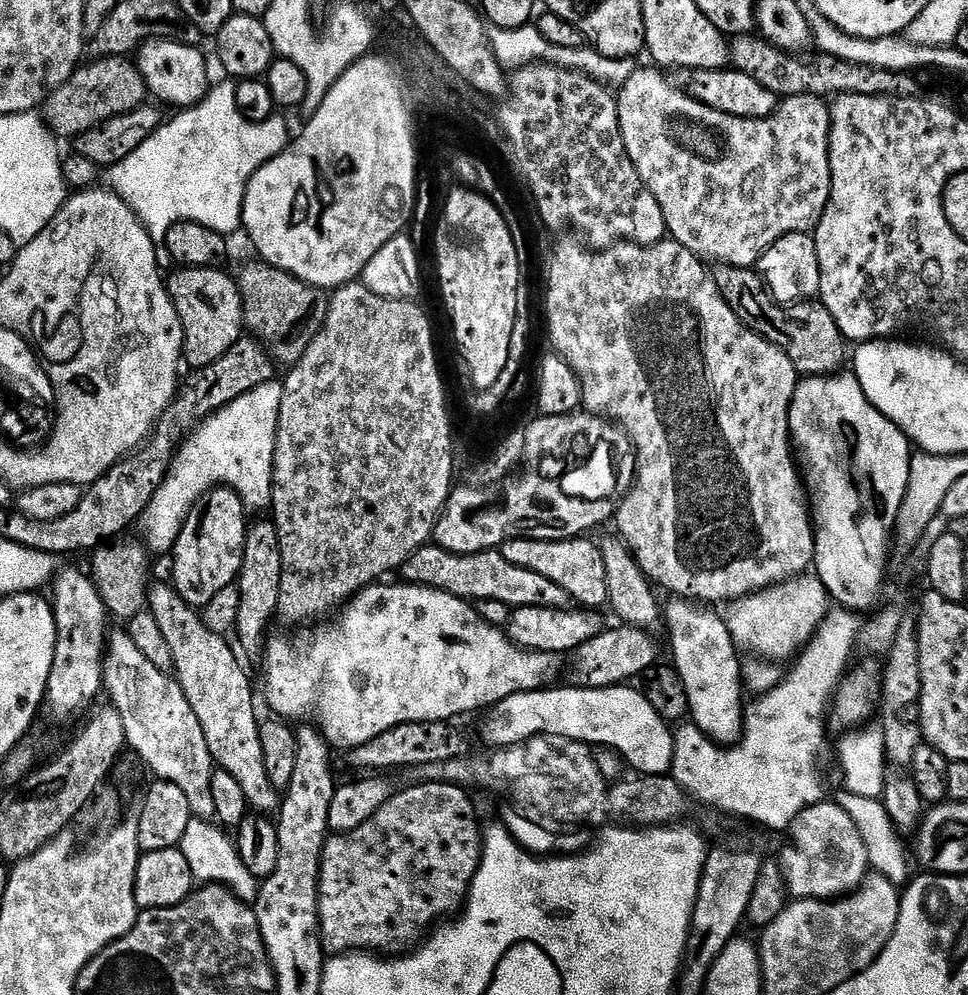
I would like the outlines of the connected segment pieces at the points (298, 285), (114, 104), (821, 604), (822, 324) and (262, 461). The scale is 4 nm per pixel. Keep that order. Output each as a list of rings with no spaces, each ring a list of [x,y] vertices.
[[[255,263],[246,265],[238,275],[245,329],[264,345],[277,365],[297,364],[324,325],[329,297],[321,289],[294,278],[273,264]]]
[[[106,56],[88,63],[92,64],[85,63],[77,67],[76,73],[65,84],[49,92],[48,99],[42,106],[44,121],[57,137],[81,136],[86,130],[118,114],[126,114],[145,103],[144,79],[131,59],[123,56]]]
[[[801,574],[779,586],[753,592],[729,608],[732,609],[726,612],[726,623],[741,653],[773,662],[791,661],[803,652],[828,615],[830,597],[819,576]]]
[[[731,266],[721,267],[719,271],[715,273],[716,285],[722,298],[726,298],[726,306],[730,306],[730,310],[734,310],[734,314],[738,314],[738,318],[751,332],[756,332],[762,339],[771,342],[775,348],[781,348],[790,358],[790,362],[794,362],[797,373],[804,376],[831,376],[843,369],[840,367],[846,364],[846,356],[844,360],[846,341],[838,330],[838,322],[834,322],[830,310],[826,310],[824,304],[819,302],[801,302],[791,306],[778,304],[768,295],[768,290],[765,288],[763,280],[760,279],[759,271]]]
[[[279,379],[267,380],[262,386],[254,386],[242,398],[234,398],[226,406],[222,406],[201,424],[192,429],[191,434],[177,447],[168,472],[210,472],[210,487],[221,486],[233,488],[240,495],[245,509],[267,509],[272,502],[272,475],[274,474],[274,450],[276,449],[276,431],[278,430],[278,414],[282,406],[283,383]]]

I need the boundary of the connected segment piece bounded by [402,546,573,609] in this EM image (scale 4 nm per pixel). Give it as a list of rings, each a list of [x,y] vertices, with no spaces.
[[[425,546],[418,549],[404,563],[403,579],[410,584],[421,584],[423,588],[436,588],[439,592],[449,592],[469,602],[476,600],[493,600],[496,604],[508,604],[509,609],[526,606],[542,606],[543,608],[567,608],[573,603],[569,592],[562,586],[550,582],[550,578],[542,578],[542,574],[534,574],[534,570],[522,570],[522,566],[510,566],[506,558],[502,558],[499,550],[470,552],[467,556],[457,552],[447,552],[444,548]]]

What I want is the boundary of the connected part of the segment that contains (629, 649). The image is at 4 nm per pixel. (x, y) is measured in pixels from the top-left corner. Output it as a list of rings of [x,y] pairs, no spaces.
[[[620,626],[602,630],[590,642],[582,642],[571,653],[573,685],[581,688],[614,688],[627,685],[632,679],[643,677],[649,668],[657,663],[656,648],[643,628]]]

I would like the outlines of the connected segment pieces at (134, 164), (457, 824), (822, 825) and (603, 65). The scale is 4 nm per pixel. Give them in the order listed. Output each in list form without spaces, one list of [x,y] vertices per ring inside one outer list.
[[[213,83],[204,99],[190,108],[177,111],[176,117],[169,124],[168,121],[161,123],[160,129],[150,134],[150,138],[146,138],[146,142],[142,142],[134,154],[107,169],[107,187],[122,197],[130,210],[134,210],[158,246],[163,245],[170,226],[181,224],[184,220],[201,224],[215,232],[239,233],[244,219],[244,195],[252,175],[290,143],[288,124],[280,117],[283,115],[273,114],[266,121],[248,121],[238,112],[235,104],[236,84],[228,83]]]
[[[431,783],[416,784],[413,788],[408,788],[405,792],[398,793],[397,796],[396,793],[389,795],[388,801],[369,820],[362,822],[362,826],[358,826],[352,832],[329,835],[325,839],[324,853],[320,856],[320,900],[318,907],[320,918],[318,931],[325,953],[347,954],[353,950],[367,950],[372,954],[392,954],[395,953],[392,952],[395,948],[404,948],[400,950],[411,949],[425,935],[424,927],[427,924],[433,923],[432,925],[435,925],[445,918],[451,917],[467,901],[468,887],[472,885],[472,879],[480,865],[482,824],[476,821],[476,808],[472,805],[471,798],[468,797],[471,795],[461,788],[459,784]]]
[[[821,802],[808,808],[786,830],[788,841],[780,848],[778,863],[784,875],[784,887],[789,897],[797,900],[834,900],[847,896],[858,887],[869,875],[870,865],[866,846],[862,842],[862,834],[858,834],[858,826],[850,819],[850,814],[840,808],[839,803]]]
[[[531,23],[524,28],[515,28],[514,30],[494,27],[487,29],[488,46],[492,49],[494,58],[501,68],[515,70],[531,64],[552,64],[555,68],[569,68],[572,72],[586,74],[586,78],[594,78],[594,82],[613,90],[619,90],[622,86],[626,86],[626,82],[630,82],[630,74],[636,72],[638,64],[635,59],[606,58],[606,54],[598,54],[598,50],[594,50],[590,46],[571,48],[568,44],[555,44],[554,41],[547,40],[536,27],[535,23]]]

